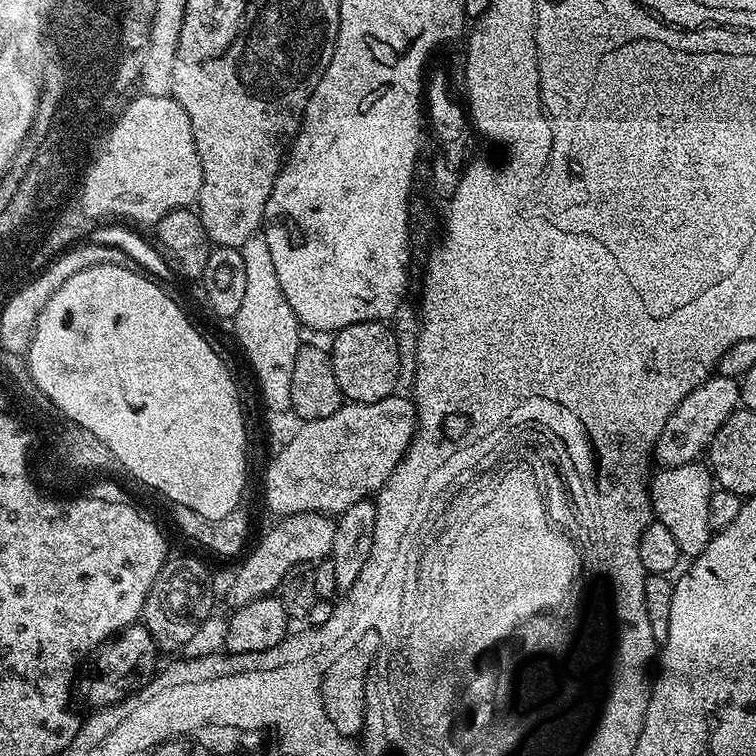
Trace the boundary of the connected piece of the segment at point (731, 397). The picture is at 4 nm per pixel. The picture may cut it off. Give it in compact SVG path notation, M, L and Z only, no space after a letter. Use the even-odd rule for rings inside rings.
M709 375L703 380L670 414L666 426L662 426L662 434L654 449L654 460L660 468L673 468L699 461L708 451L714 434L722 430L722 422L730 418L730 414L741 407L740 386L735 376Z

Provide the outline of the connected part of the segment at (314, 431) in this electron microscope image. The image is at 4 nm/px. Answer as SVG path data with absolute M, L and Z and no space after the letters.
M393 394L382 398L378 402L370 402L369 404L354 404L351 402L341 403L340 409L334 414L330 414L330 418L318 418L317 420L309 420L301 423L300 429L285 442L281 448L275 453L273 462L271 463L271 472L269 472L268 486L262 491L262 498L268 503L268 508L272 512L277 512L277 517L285 518L288 516L298 516L303 512L322 512L325 514L339 514L346 511L350 506L367 501L369 498L375 497L380 489L384 487L385 482L394 474L394 470L402 462L402 458L408 452L409 446L412 444L412 438L416 434L416 406L412 403L407 395Z

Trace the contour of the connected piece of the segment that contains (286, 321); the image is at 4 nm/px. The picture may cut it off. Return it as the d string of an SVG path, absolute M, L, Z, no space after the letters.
M257 234L250 237L241 252L246 273L245 297L242 298L241 309L232 319L232 326L256 374L254 378L263 405L266 404L274 412L287 413L292 406L290 385L293 382L297 352L302 347L302 328L282 293L274 261L270 258L269 244L264 236Z

